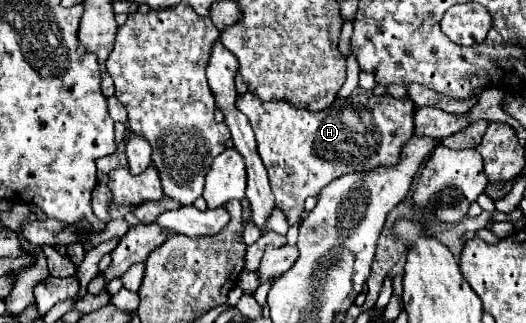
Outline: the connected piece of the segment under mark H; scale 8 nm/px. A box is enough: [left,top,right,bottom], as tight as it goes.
[237,94,413,226]

